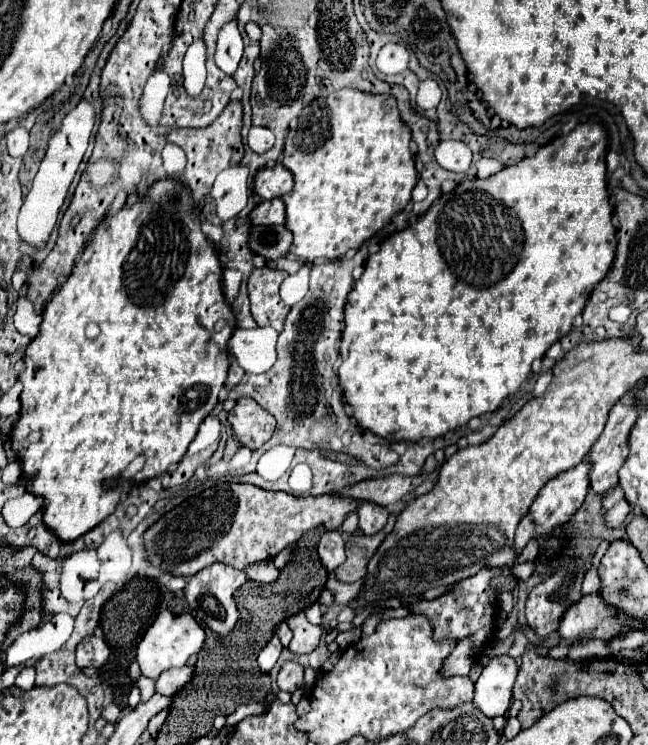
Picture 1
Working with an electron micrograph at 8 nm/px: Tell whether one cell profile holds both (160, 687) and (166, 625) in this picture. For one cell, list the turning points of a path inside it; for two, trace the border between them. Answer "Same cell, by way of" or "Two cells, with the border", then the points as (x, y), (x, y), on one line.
Two cells, with the border (155, 680), (157, 679), (157, 677), (159, 677), (159, 675), (161, 675), (163, 671), (167, 671), (167, 669), (172, 668), (184, 667), (187, 664)

